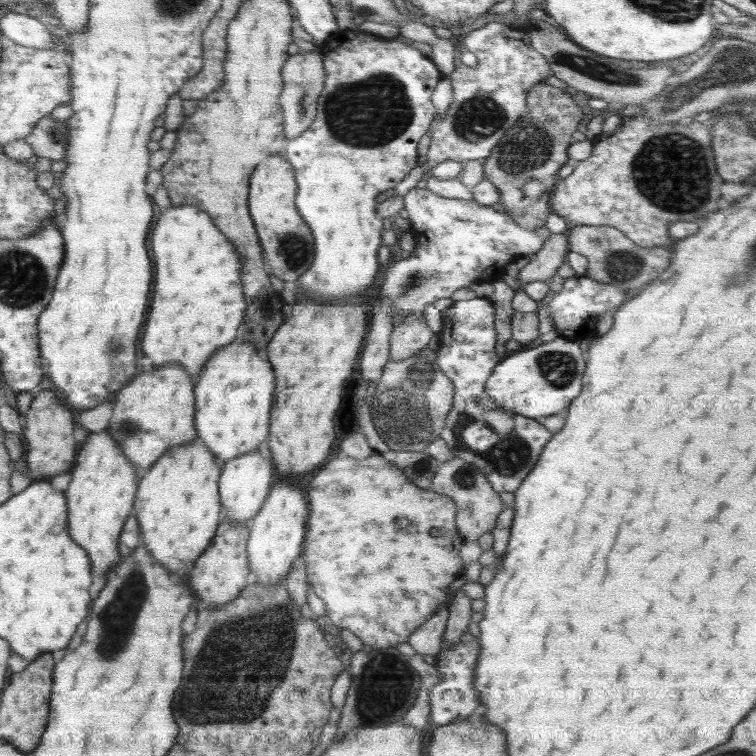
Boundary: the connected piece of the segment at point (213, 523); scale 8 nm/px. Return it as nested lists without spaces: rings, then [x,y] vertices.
[[[200,438],[170,449],[139,478],[134,495],[134,512],[144,538],[144,546],[164,570],[180,576],[179,570],[196,562],[210,546],[222,520],[219,480],[220,463]]]

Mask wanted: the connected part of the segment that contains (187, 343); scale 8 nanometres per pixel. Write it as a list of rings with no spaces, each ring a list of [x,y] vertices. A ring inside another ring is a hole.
[[[178,206],[178,208],[170,208],[166,213],[161,214],[160,219],[156,222],[154,230],[152,230],[152,248],[154,251],[154,264],[156,264],[156,274],[154,274],[154,294],[152,294],[152,304],[150,304],[150,318],[146,320],[146,328],[142,334],[142,352],[152,360],[155,368],[160,368],[162,364],[168,362],[176,362],[180,364],[188,374],[197,377],[206,362],[210,360],[212,354],[218,349],[224,348],[226,344],[230,344],[236,338],[236,330],[243,322],[246,312],[246,300],[242,295],[242,258],[238,256],[238,250],[235,250],[232,244],[226,242],[226,236],[212,224],[212,219],[207,213],[196,210],[194,206]]]

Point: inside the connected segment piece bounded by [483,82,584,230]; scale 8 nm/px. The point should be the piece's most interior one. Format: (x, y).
(536, 147)

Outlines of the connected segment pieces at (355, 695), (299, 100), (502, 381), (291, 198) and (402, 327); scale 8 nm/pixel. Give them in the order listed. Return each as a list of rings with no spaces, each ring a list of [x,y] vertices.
[[[395,646],[355,652],[350,660],[352,684],[338,722],[336,740],[340,741],[348,729],[386,725],[398,721],[414,704],[421,686],[418,671],[410,665]]]
[[[313,44],[312,50],[301,51],[300,54],[289,56],[282,67],[284,88],[279,96],[279,103],[283,110],[283,130],[288,141],[298,138],[311,126],[317,114],[317,100],[324,87],[326,72],[324,70],[323,47]]]
[[[558,336],[535,348],[522,348],[521,351],[507,353],[486,380],[485,391],[499,407],[514,412],[516,416],[539,420],[570,406],[582,390],[582,377],[585,370],[586,354],[580,350],[580,343]]]
[[[280,155],[258,164],[249,181],[247,200],[249,214],[254,222],[258,238],[270,272],[283,281],[295,281],[310,268],[314,260],[314,236],[302,221],[296,208],[297,183],[292,166]]]
[[[408,313],[406,316],[398,319],[399,323],[393,328],[389,338],[389,360],[402,361],[410,356],[418,353],[420,349],[427,346],[428,342],[432,340],[434,332],[426,325],[426,319],[423,315],[418,318],[416,313]]]

